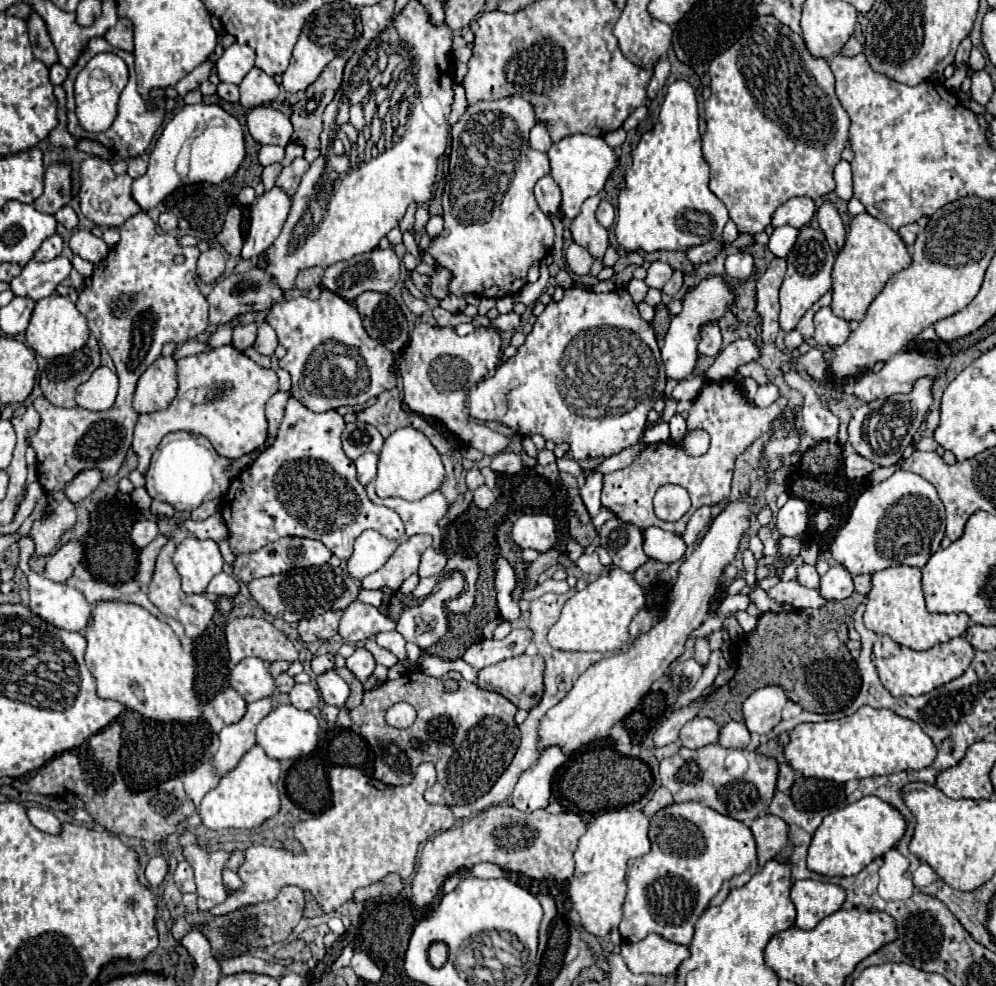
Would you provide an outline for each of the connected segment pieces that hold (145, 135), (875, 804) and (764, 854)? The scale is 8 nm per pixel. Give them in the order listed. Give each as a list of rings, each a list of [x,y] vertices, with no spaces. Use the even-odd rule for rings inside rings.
[[[96,36],[96,38],[90,38],[88,40],[88,44],[84,46],[84,50],[82,50],[82,54],[78,56],[78,60],[76,60],[76,64],[68,70],[68,78],[64,80],[64,90],[66,90],[66,110],[68,110],[68,132],[76,138],[76,140],[82,140],[82,138],[90,138],[90,140],[96,140],[96,142],[100,142],[102,146],[106,146],[116,158],[120,158],[120,160],[126,160],[126,158],[134,158],[134,156],[142,156],[146,150],[148,150],[148,146],[150,146],[150,142],[154,140],[154,136],[158,134],[158,130],[162,128],[162,124],[164,124],[164,118],[166,118],[166,94],[162,92],[162,90],[158,90],[158,108],[148,108],[148,104],[146,104],[146,100],[138,94],[138,90],[136,90],[136,74],[132,72],[134,70],[134,56],[130,54],[130,52],[124,52],[124,50],[118,50],[118,48],[114,48],[114,46],[110,46],[102,36]],[[100,52],[112,52],[112,54],[116,54],[116,56],[120,56],[124,62],[126,62],[126,66],[128,66],[128,70],[130,70],[130,80],[128,80],[128,84],[124,86],[124,90],[122,90],[122,94],[120,94],[120,100],[118,100],[118,114],[116,114],[116,120],[114,120],[114,124],[106,130],[106,132],[100,132],[100,134],[94,134],[94,132],[84,132],[82,128],[80,128],[80,124],[78,124],[78,120],[76,120],[76,114],[74,114],[74,80],[76,80],[76,76],[78,76],[78,72],[88,64],[88,60],[92,58],[92,56],[96,56],[96,54],[100,54]]]
[[[864,796],[862,800],[848,804],[832,814],[828,814],[822,820],[822,824],[818,826],[818,830],[812,836],[808,856],[806,856],[806,866],[808,866],[808,870],[814,870],[814,872],[818,872],[822,876],[830,876],[830,878],[832,876],[854,876],[862,868],[866,868],[874,858],[880,858],[884,852],[894,848],[904,832],[906,832],[906,820],[896,808],[888,808],[888,804],[884,804],[884,800],[876,800],[876,796]]]
[[[772,814],[756,818],[750,826],[756,846],[758,846],[758,864],[764,866],[768,860],[776,858],[788,844],[788,824]]]

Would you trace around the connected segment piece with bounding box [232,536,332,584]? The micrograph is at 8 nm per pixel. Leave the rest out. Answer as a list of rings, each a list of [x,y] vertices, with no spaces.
[[[284,538],[284,540],[276,540],[276,544],[268,544],[264,546],[260,552],[252,552],[252,554],[244,554],[238,556],[232,570],[234,576],[240,582],[248,582],[254,578],[262,578],[262,576],[272,576],[272,574],[280,574],[286,572],[290,568],[308,568],[308,566],[322,566],[330,560],[332,552],[328,552],[328,548],[324,548],[324,544],[320,544],[318,540],[308,540],[308,538]]]

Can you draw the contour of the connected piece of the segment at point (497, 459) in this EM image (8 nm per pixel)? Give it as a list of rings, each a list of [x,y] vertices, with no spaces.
[[[504,450],[492,458],[490,468],[494,472],[502,472],[502,474],[516,474],[522,470],[522,462],[520,462],[518,454],[514,454],[512,450]]]

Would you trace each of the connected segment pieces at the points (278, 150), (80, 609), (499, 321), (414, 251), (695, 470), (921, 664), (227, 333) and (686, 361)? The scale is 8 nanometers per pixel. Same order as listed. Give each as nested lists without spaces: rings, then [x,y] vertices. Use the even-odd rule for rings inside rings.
[[[262,146],[258,152],[258,160],[262,166],[280,162],[284,158],[284,148],[282,146]]]
[[[22,536],[18,540],[18,548],[20,548],[20,568],[24,570],[24,574],[28,576],[28,582],[30,582],[30,610],[36,616],[40,616],[44,622],[48,622],[56,628],[64,628],[70,632],[82,632],[86,628],[90,612],[92,612],[92,606],[86,602],[86,598],[76,588],[66,586],[66,584],[56,584],[28,568],[28,558],[34,552],[34,542],[30,536]]]
[[[510,312],[510,314],[500,314],[500,316],[496,316],[494,320],[492,320],[492,326],[494,328],[498,328],[498,330],[516,330],[518,326],[520,326],[520,316],[518,314],[514,314],[514,312]]]
[[[405,232],[403,233],[403,243],[406,247],[406,251],[411,253],[418,262],[421,262],[421,256],[418,252],[418,244],[415,239],[415,233],[412,234],[411,232]]]
[[[732,380],[706,382],[702,392],[694,400],[694,406],[689,412],[686,423],[688,430],[703,429],[710,434],[712,442],[710,442],[708,452],[704,456],[692,458],[680,452],[680,448],[666,444],[666,442],[648,444],[646,450],[628,468],[616,470],[604,476],[602,506],[612,510],[620,520],[636,524],[638,528],[658,526],[662,530],[682,536],[686,530],[686,522],[700,506],[714,506],[730,496],[730,482],[732,482],[736,456],[744,452],[762,432],[766,432],[772,426],[774,418],[780,414],[784,406],[786,406],[786,398],[778,398],[774,404],[766,408],[756,408],[746,402],[740,386],[734,384]],[[664,484],[680,484],[682,488],[688,490],[690,500],[692,500],[690,514],[684,514],[676,522],[660,522],[652,510],[652,498],[656,490]]]
[[[880,636],[872,650],[872,660],[878,668],[880,680],[892,696],[928,694],[932,688],[938,688],[940,684],[946,684],[948,680],[954,680],[956,676],[964,674],[972,658],[974,658],[974,648],[968,644],[968,640],[964,640],[964,636],[952,638],[950,642],[944,644],[936,644],[934,648],[924,652],[904,648],[896,644],[890,636]]]
[[[242,314],[234,316],[228,324],[220,324],[220,326],[216,326],[214,332],[210,332],[206,344],[208,344],[210,348],[218,348],[218,346],[230,344],[230,342],[232,342],[232,330],[234,330],[234,326],[240,322],[240,316],[242,316]]]
[[[712,274],[712,276],[704,278],[698,286],[684,294],[684,304],[688,304],[686,316],[684,318],[682,318],[682,314],[670,316],[670,326],[664,336],[664,346],[662,346],[662,362],[664,362],[668,378],[684,380],[686,376],[690,376],[694,372],[696,360],[698,360],[696,348],[700,342],[700,328],[708,322],[718,322],[726,314],[726,308],[734,302],[736,302],[734,284],[720,274]]]

